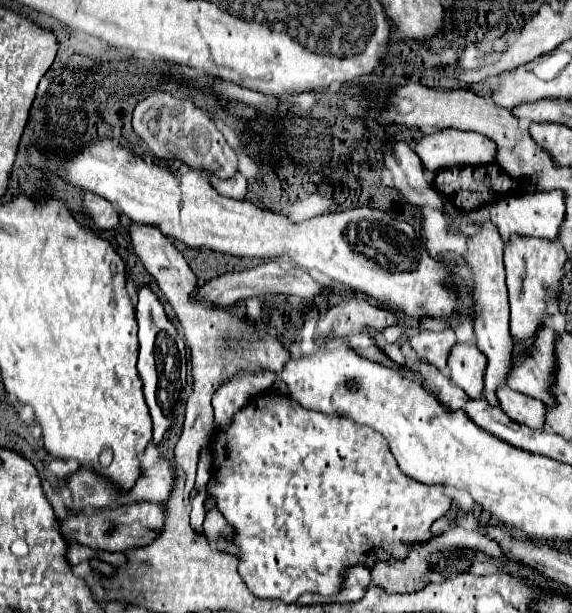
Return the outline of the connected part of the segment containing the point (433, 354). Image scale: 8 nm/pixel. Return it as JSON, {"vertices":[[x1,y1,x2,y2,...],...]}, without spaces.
{"vertices":[[445,328,441,332,421,330,409,338,409,344,417,352,417,356,431,362,439,370,447,366,447,354,451,346,455,346,455,342,455,332,451,328]]}

